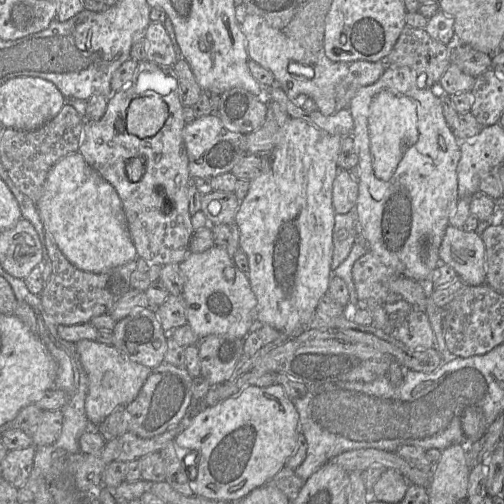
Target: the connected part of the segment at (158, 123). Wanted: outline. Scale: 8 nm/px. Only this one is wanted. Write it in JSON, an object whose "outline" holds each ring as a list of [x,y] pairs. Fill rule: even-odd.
{"outline":[[[158,95],[133,99],[127,109],[126,130],[141,139],[153,137],[164,126],[168,106]]]}

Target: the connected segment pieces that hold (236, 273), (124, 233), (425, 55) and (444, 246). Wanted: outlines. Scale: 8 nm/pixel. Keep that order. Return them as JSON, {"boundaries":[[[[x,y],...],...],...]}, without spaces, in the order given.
{"boundaries":[[[[214,245],[201,253],[189,252],[179,268],[184,281],[187,323],[199,339],[212,334],[230,334],[245,339],[250,331],[264,325],[256,320],[257,298],[248,275],[234,264],[225,249]]],[[[79,151],[64,156],[51,168],[41,197],[35,205],[42,220],[43,230],[50,233],[64,256],[78,269],[104,273],[138,258],[115,188],[85,161]]],[[[405,26],[390,54],[386,66],[407,66],[418,75],[426,75],[426,88],[436,89],[451,63],[450,47],[432,39],[425,29]]],[[[449,224],[439,248],[440,263],[452,267],[468,286],[486,283],[486,248],[476,232],[465,232]]]]}

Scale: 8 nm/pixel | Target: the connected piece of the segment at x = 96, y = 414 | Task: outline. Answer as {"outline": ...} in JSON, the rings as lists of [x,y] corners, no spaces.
{"outline":[[[83,339],[75,343],[80,362],[88,376],[85,412],[92,426],[97,427],[113,410],[127,406],[138,395],[152,369],[123,356],[113,345]]]}

